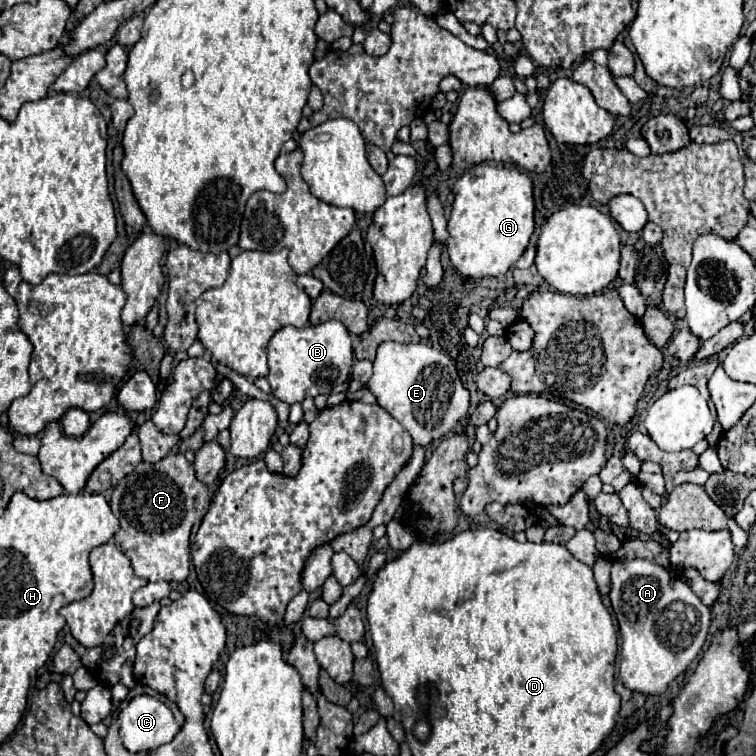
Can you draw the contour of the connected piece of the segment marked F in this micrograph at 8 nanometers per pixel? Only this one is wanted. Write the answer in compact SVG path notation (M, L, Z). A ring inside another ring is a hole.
M172 451L158 463L142 461L132 473L128 473L112 491L110 509L120 521L120 529L114 535L116 547L130 557L132 569L138 577L148 581L186 581L190 573L190 531L196 521L204 517L210 505L210 491L206 483L200 483L194 473L194 465L186 461L184 453Z

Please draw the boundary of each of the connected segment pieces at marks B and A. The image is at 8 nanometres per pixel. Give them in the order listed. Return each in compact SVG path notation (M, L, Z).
M326 321L304 329L284 327L268 343L268 383L272 395L288 405L302 403L306 397L330 395L332 389L346 381L352 367L352 339L340 321Z
M646 559L614 561L610 601L620 625L620 681L644 695L660 695L702 653L712 613L686 581Z

